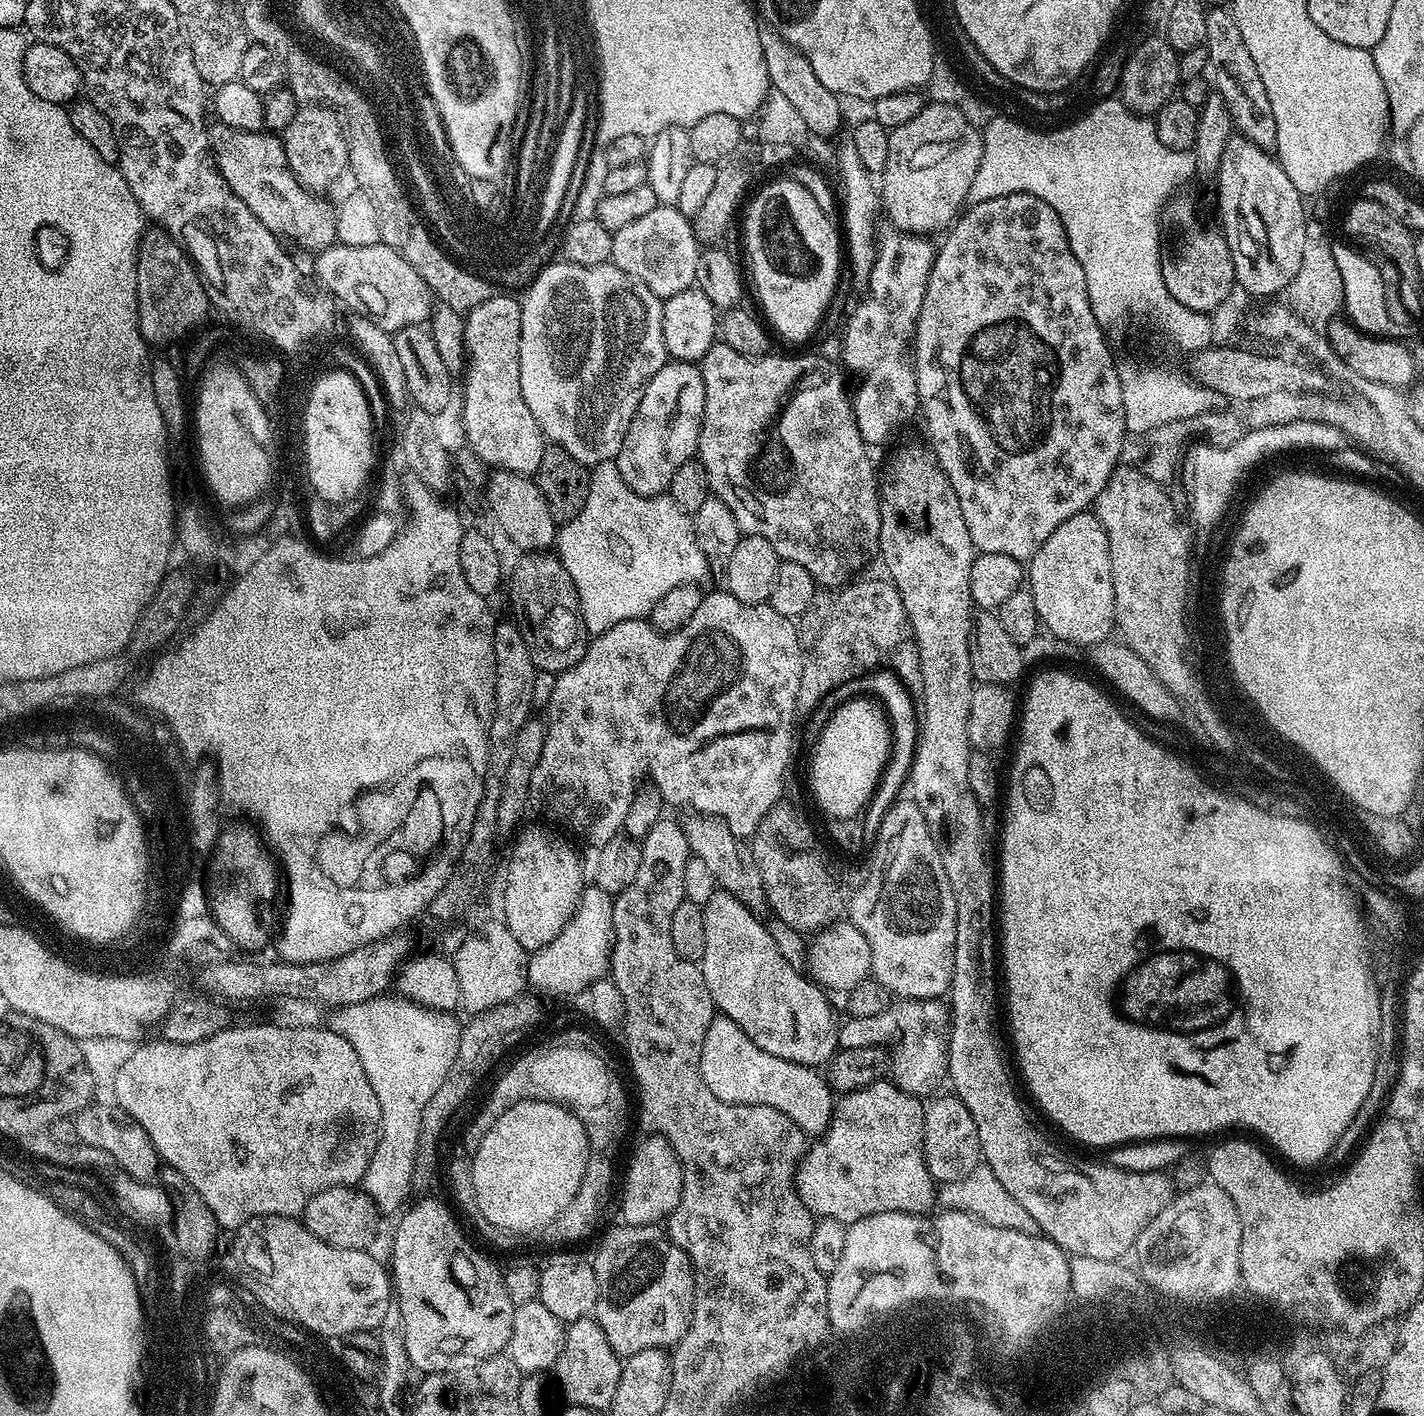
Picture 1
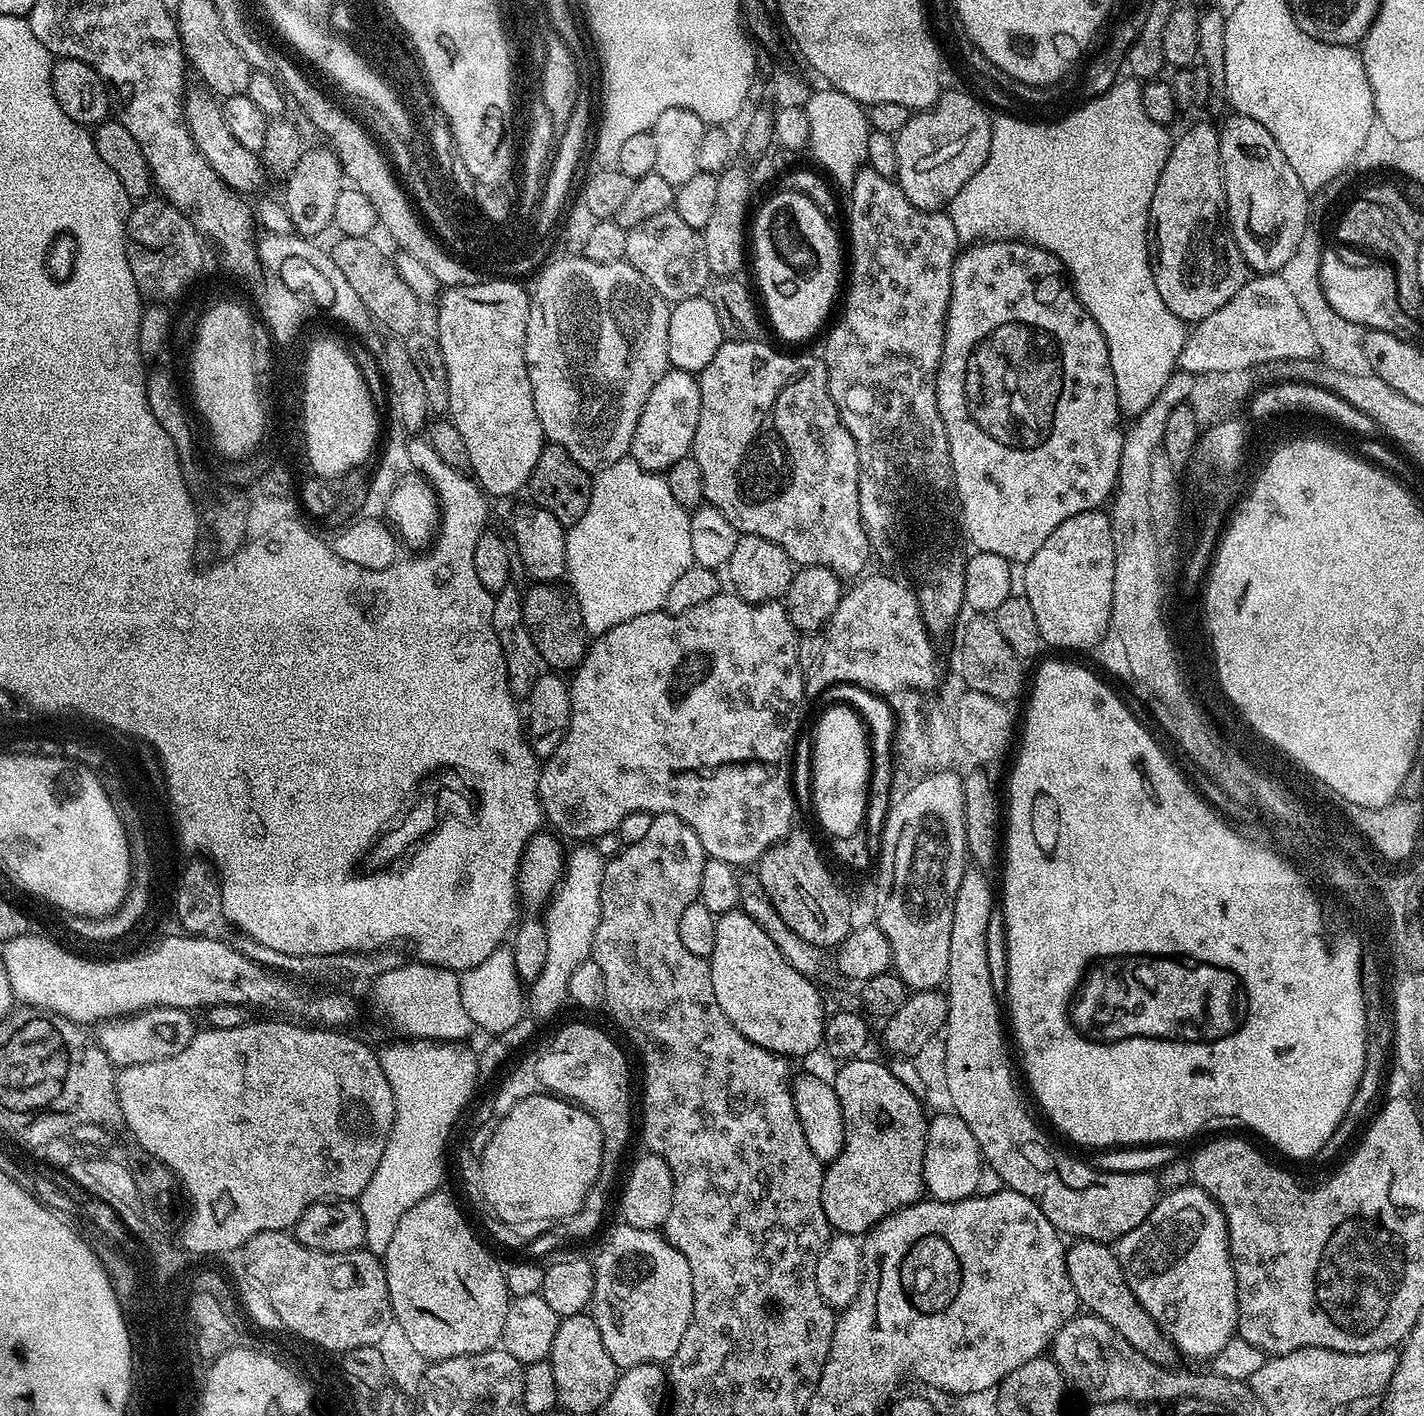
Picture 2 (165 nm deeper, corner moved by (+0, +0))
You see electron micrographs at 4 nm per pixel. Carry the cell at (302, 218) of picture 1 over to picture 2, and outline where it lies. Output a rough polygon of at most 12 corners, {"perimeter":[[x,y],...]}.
{"perimeter":[[197,86],[184,97],[196,148],[229,188],[249,194],[262,160],[246,150],[221,101]]}

